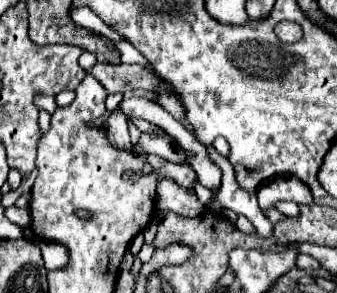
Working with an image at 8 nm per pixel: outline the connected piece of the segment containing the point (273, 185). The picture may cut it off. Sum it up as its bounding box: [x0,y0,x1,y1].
[257,177,312,209]

